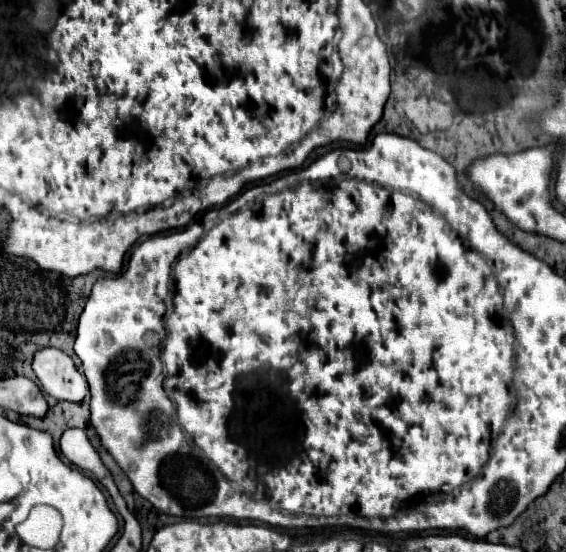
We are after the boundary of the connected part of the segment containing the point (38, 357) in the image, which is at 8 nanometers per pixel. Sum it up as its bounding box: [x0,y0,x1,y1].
[32,347,88,401]

